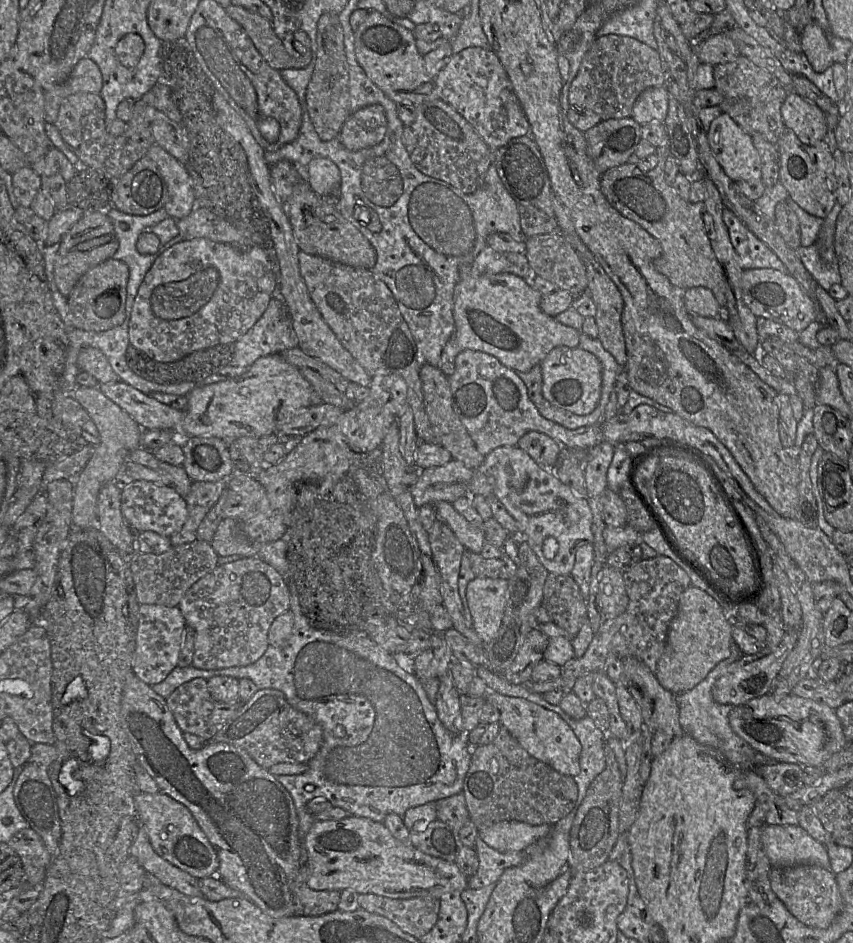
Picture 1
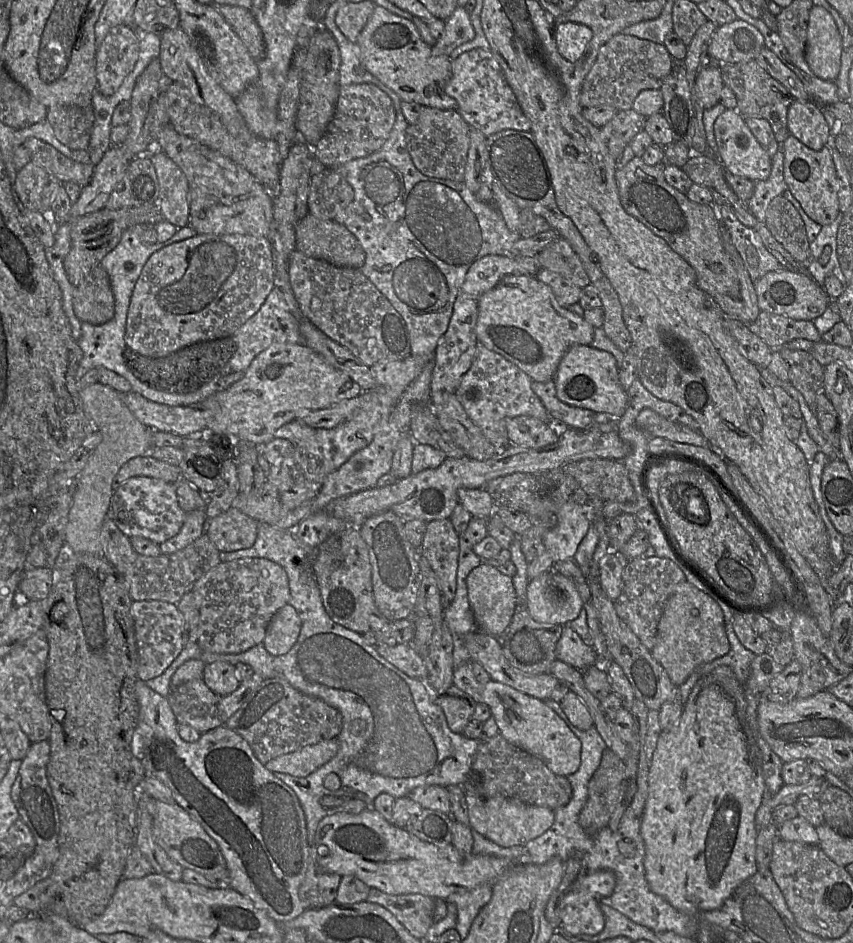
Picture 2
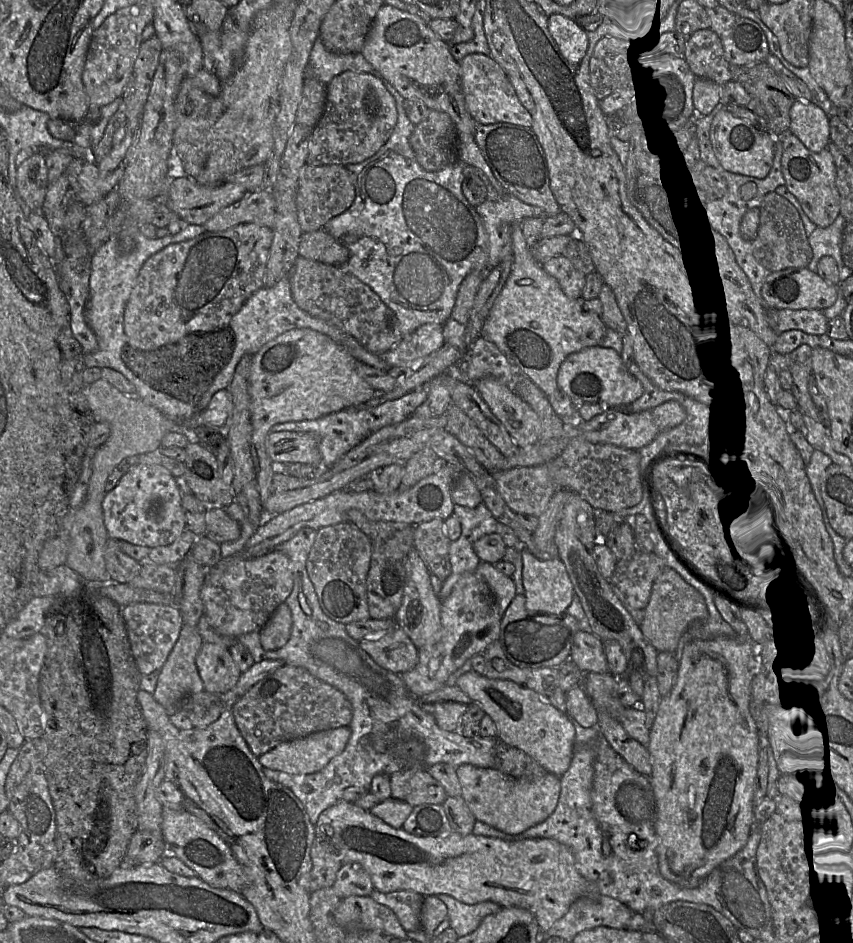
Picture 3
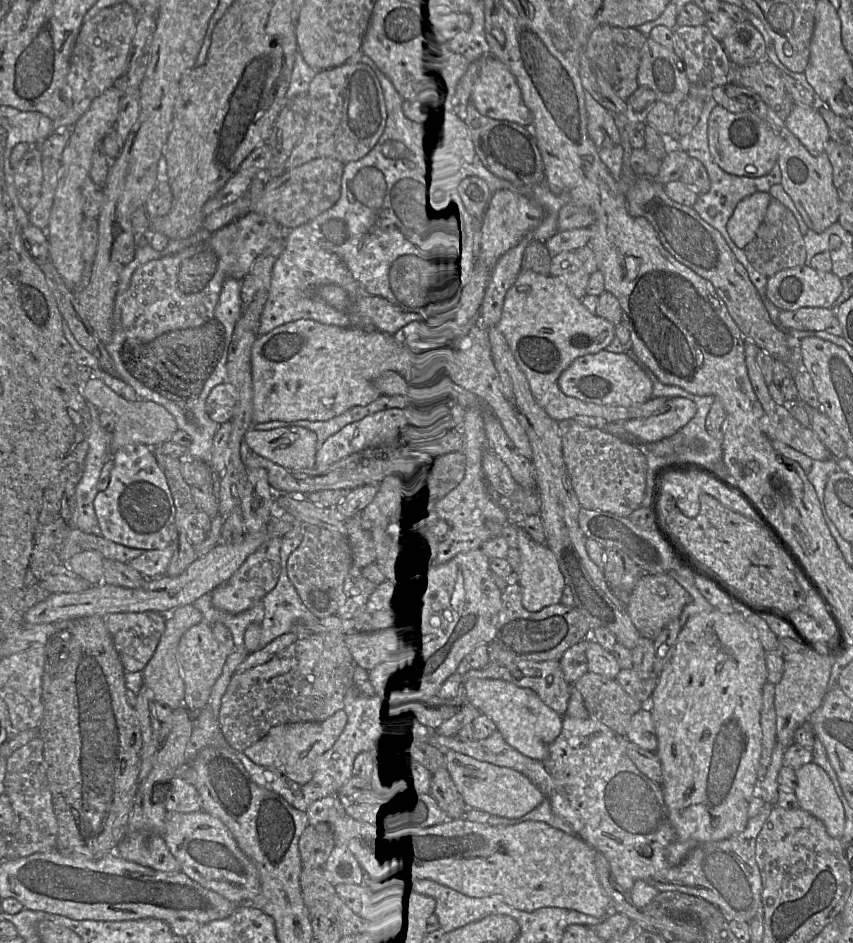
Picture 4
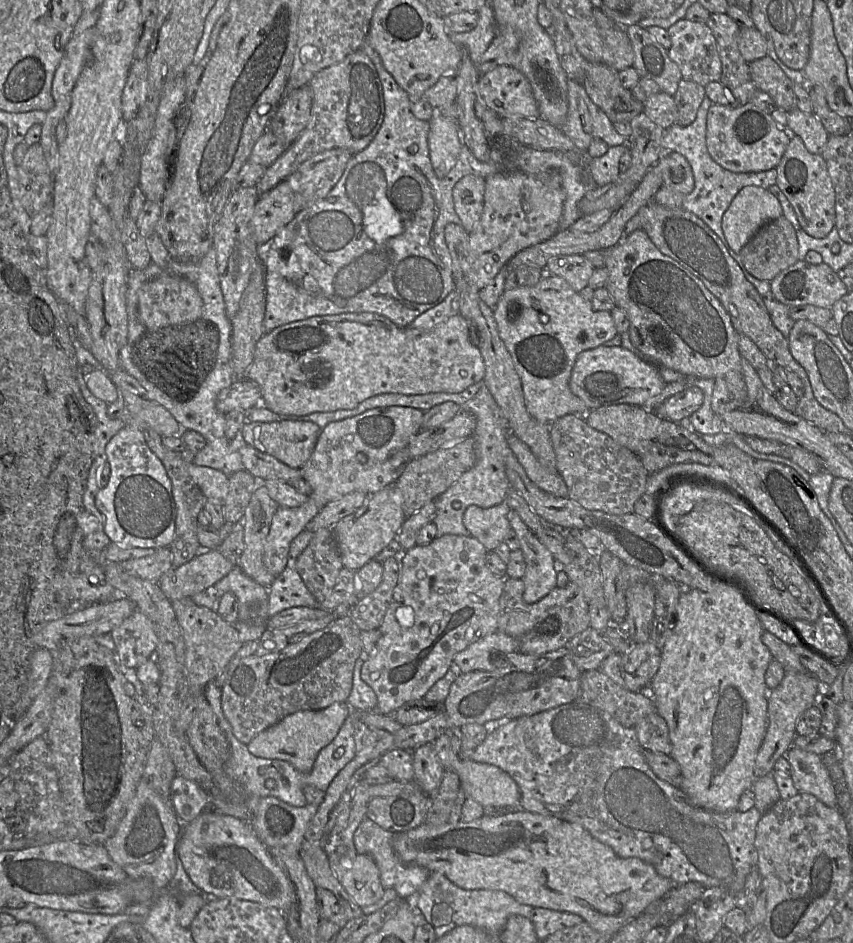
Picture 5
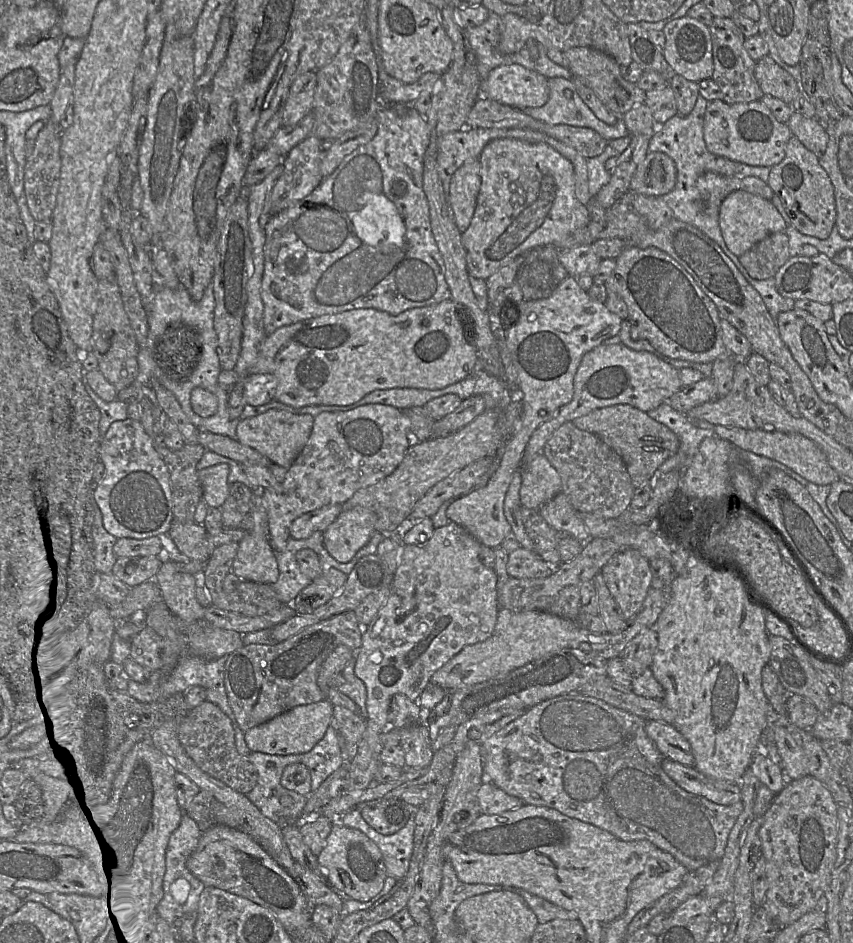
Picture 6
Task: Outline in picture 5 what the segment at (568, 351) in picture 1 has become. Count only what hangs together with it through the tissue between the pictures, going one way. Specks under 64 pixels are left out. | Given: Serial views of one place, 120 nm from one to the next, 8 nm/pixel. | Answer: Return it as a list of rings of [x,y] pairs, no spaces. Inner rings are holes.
[[[599,346],[584,351],[578,355],[573,366],[569,381],[570,390],[590,411],[620,404],[642,407],[666,385],[657,365],[648,362],[652,361],[643,361],[622,346]]]

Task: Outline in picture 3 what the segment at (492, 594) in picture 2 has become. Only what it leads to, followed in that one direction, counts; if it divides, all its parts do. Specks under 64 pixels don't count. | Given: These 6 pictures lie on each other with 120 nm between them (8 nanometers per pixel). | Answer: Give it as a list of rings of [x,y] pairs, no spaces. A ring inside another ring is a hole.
[[[480,562],[474,572],[481,577],[491,589],[502,618],[502,615],[516,595],[513,580],[487,562]]]

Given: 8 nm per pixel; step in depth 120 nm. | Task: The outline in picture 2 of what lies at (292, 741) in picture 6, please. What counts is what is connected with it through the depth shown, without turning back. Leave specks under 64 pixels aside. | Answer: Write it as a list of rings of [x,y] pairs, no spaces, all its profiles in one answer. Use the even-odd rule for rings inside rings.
[[[337,738],[323,740],[276,757],[267,762],[265,767],[272,773],[281,772],[294,777],[306,777],[331,760],[338,747]]]

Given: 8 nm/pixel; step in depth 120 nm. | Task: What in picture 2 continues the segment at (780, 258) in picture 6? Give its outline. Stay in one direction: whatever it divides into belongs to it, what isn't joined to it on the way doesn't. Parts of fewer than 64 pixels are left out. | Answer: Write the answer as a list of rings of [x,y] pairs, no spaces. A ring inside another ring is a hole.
[[[783,195],[776,196],[769,203],[764,224],[796,261],[809,265],[811,250],[805,223],[797,209]]]

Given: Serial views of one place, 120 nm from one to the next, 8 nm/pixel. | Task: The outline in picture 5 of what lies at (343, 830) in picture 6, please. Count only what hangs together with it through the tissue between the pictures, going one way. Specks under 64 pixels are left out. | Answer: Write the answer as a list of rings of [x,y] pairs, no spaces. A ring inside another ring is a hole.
[[[328,852],[330,866],[338,881],[360,907],[378,902],[384,895],[380,871],[372,857],[357,854],[354,858]]]

